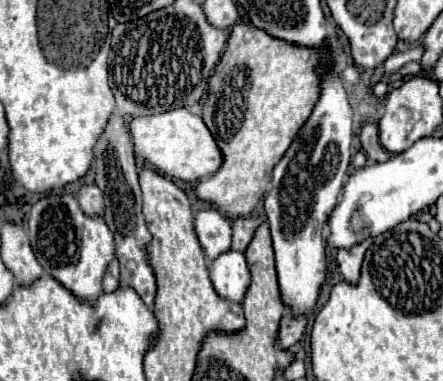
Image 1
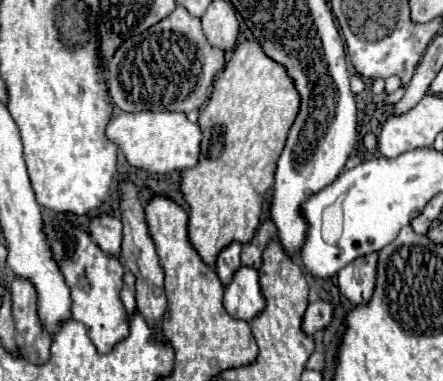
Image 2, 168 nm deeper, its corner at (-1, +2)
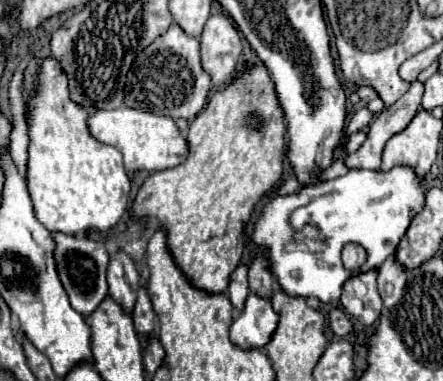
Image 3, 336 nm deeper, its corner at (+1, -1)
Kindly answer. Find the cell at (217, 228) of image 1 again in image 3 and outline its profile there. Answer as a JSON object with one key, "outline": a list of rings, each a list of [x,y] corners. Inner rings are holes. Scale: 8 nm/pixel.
{"outline":[[[240,265],[232,277],[230,277],[230,287],[228,287],[228,297],[232,301],[232,305],[240,311],[240,307],[244,307],[244,299],[250,295],[250,289],[248,289],[248,267],[246,265]]]}

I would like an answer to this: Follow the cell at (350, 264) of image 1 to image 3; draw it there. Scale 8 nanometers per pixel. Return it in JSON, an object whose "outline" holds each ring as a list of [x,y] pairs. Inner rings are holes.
{"outline":[[[368,271],[348,279],[344,283],[340,303],[346,313],[350,313],[362,325],[374,325],[382,311],[382,299],[376,289],[376,271]]]}

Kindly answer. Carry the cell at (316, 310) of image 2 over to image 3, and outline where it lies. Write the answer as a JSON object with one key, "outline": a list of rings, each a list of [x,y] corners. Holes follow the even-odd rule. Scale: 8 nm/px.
{"outline":[[[332,309],[328,323],[330,323],[330,329],[332,329],[338,337],[346,337],[348,333],[354,331],[352,321],[346,317],[346,313],[344,313],[342,309]]]}

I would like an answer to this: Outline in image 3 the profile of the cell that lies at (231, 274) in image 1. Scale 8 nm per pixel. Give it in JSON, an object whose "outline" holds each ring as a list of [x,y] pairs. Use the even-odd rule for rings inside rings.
{"outline":[[[250,295],[244,311],[234,319],[230,327],[230,339],[240,349],[262,349],[272,339],[278,327],[278,315],[268,299]]]}

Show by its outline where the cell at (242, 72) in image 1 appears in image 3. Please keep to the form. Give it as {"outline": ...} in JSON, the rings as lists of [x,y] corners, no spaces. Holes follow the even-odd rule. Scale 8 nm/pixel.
{"outline":[[[254,65],[246,69],[232,85],[222,91],[216,91],[202,113],[188,127],[188,155],[184,163],[152,173],[144,185],[138,189],[138,195],[132,203],[132,219],[142,221],[156,217],[160,229],[166,233],[166,245],[172,253],[178,269],[188,277],[188,281],[208,293],[226,293],[228,279],[232,271],[238,267],[242,249],[244,249],[244,233],[254,211],[256,201],[268,193],[282,175],[282,163],[286,153],[286,123],[284,113],[278,105],[278,95],[274,91],[274,83],[264,65]],[[258,115],[262,121],[262,131],[254,131],[248,127],[248,117]]]}

